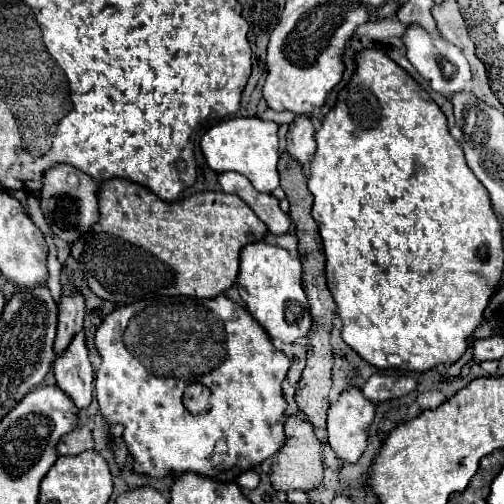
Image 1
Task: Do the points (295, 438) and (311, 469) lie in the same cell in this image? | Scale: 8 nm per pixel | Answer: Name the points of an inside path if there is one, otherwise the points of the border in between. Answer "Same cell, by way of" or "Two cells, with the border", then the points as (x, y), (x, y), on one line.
Same cell, by way of (306, 454)

